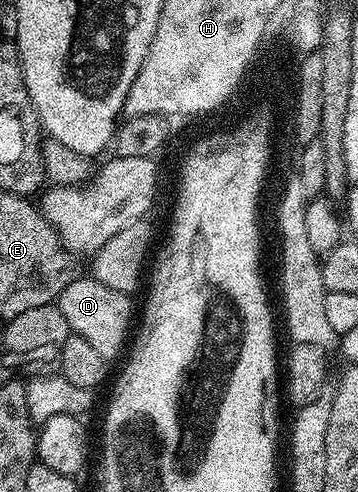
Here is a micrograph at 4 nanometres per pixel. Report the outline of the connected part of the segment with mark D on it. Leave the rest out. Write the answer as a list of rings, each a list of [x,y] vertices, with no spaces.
[[[78,276],[63,288],[57,297],[56,305],[63,312],[63,320],[67,320],[70,331],[87,340],[99,356],[113,360],[126,349],[125,337],[129,334],[129,301],[130,295],[115,292],[115,288],[107,288],[107,284],[99,284],[92,276]]]

